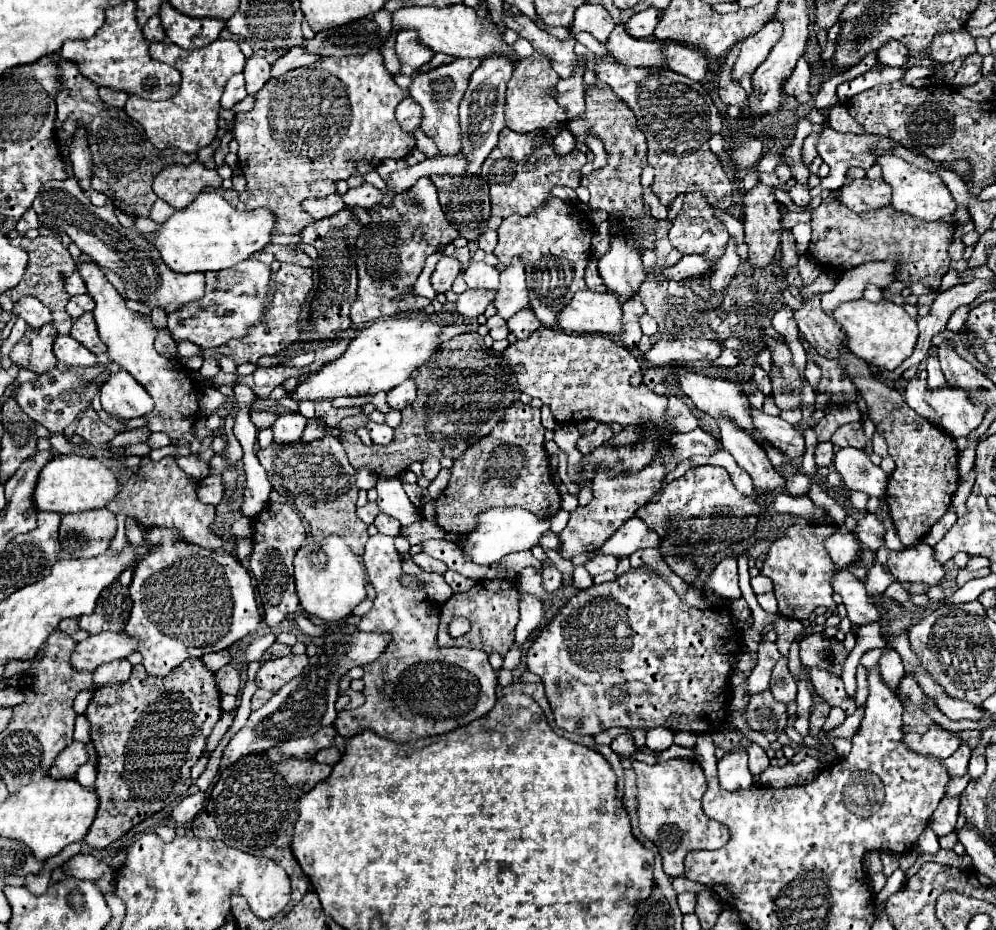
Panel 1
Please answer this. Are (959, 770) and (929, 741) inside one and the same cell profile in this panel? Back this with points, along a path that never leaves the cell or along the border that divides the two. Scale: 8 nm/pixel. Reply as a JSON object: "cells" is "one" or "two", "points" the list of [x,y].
{"cells":"two","points":[[942,760],[945,760],[946,758],[952,756],[952,754],[954,754],[954,752],[958,750],[961,743]]}

